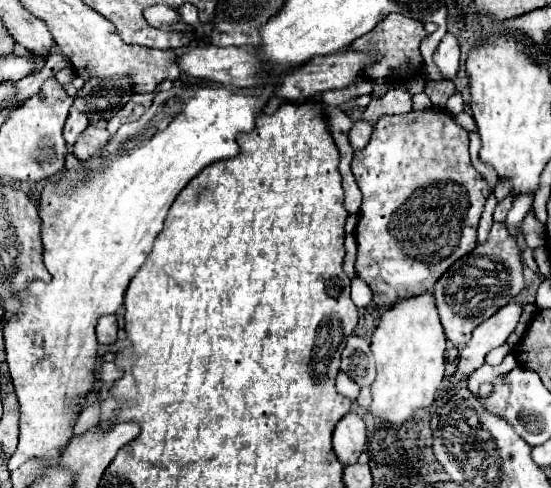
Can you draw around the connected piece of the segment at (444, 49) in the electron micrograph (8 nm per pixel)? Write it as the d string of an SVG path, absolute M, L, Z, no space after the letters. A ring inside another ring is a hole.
M447 33L433 53L433 63L441 71L443 79L453 79L459 71L459 43L457 37Z

